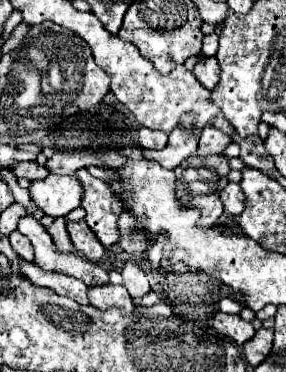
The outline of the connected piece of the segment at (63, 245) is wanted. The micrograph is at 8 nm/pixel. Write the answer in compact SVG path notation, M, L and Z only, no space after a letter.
M58 217L54 219L54 223L48 227L48 233L56 245L56 249L62 249L62 253L74 253L74 243L70 241L68 237L68 231L66 231L66 219L64 217Z

